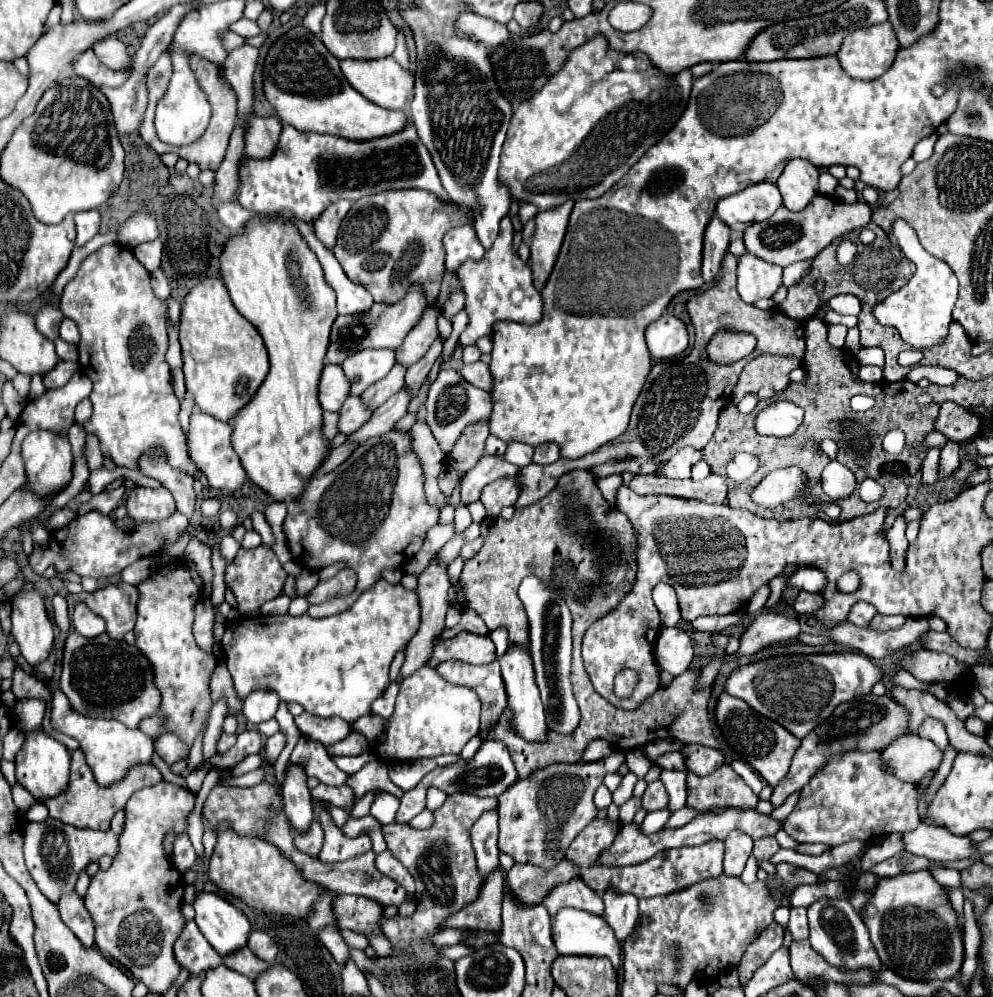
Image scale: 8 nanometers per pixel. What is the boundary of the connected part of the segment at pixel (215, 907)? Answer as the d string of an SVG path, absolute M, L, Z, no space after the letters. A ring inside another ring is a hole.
M196 892L194 922L220 956L246 946L250 934L248 918L228 900L210 892Z

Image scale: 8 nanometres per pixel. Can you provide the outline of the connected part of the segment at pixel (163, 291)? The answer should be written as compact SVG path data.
M158 268L156 272L152 272L152 292L154 296L158 296L158 300L166 300L170 296L170 286L168 286L168 280L164 276L164 272Z

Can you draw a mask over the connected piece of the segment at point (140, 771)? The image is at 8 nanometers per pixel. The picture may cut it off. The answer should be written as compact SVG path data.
M72 750L70 756L72 756L70 788L68 788L62 796L52 798L52 800L48 800L48 802L44 802L44 804L46 804L48 810L50 810L50 818L62 820L64 824L70 824L70 826L74 826L74 828L90 828L90 830L102 830L102 832L110 830L110 820L112 820L112 816L114 816L118 810L122 810L122 808L126 806L128 798L130 798L136 790L146 788L146 786L156 786L156 784L162 780L162 776L160 776L160 772L158 772L156 766L144 764L144 766L134 766L134 768L126 774L126 778L124 778L122 782L118 782L118 784L114 784L114 786L110 786L110 788L102 788L102 786L96 784L94 776L92 776L92 770L88 768L88 764L86 764L82 752L80 752L80 750Z

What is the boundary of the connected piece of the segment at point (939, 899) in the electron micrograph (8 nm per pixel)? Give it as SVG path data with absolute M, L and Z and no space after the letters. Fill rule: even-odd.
M928 870L880 878L860 918L870 930L882 964L904 978L952 978L962 966L962 934L944 888Z

